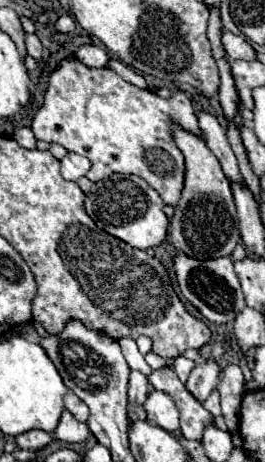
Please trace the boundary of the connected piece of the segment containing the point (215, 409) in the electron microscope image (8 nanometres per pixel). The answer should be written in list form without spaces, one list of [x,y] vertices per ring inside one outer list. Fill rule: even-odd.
[[[215,389],[215,391],[211,391],[211,395],[207,397],[207,401],[203,403],[203,407],[213,415],[213,417],[217,417],[217,415],[221,415],[221,405],[219,405],[219,391]]]

